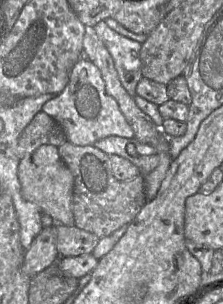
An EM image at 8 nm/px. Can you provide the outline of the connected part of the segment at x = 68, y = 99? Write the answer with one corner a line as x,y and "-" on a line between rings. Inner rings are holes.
82,56
70,72
69,81
61,93
47,101
42,110
51,116
64,130
67,141
78,146
91,146
100,139
109,136
134,138
134,131
121,112
117,101
107,93
106,85
99,68
85,56

